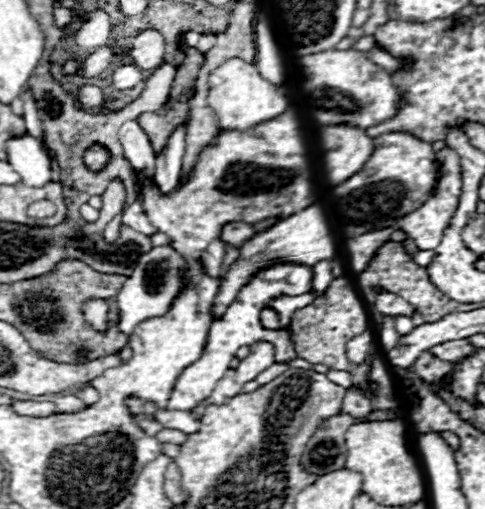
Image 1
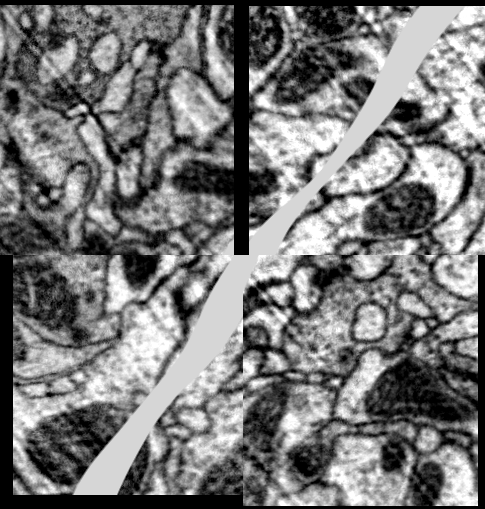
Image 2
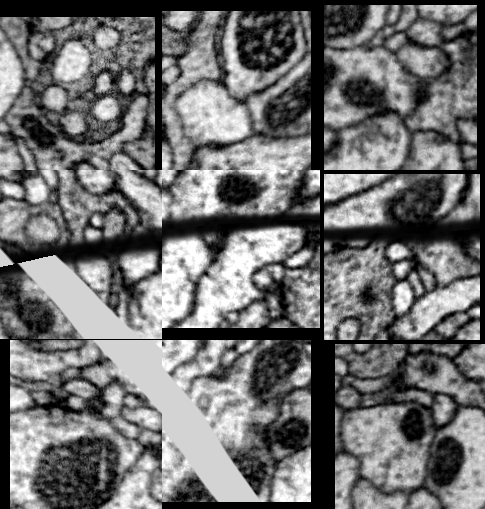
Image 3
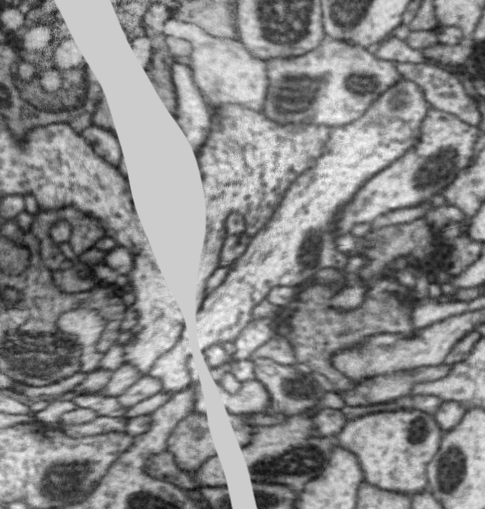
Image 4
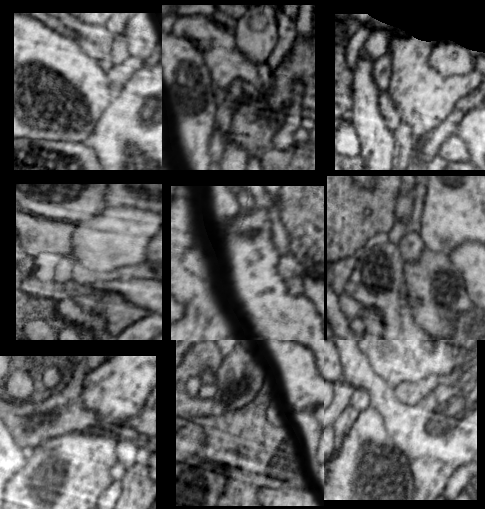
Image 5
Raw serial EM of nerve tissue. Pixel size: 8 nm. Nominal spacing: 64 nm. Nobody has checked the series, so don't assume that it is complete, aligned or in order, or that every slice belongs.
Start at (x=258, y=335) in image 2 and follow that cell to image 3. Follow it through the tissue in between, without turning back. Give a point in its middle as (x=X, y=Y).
(x=263, y=279)

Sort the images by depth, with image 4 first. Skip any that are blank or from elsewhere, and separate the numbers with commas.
4, 5, 3, 1, 2

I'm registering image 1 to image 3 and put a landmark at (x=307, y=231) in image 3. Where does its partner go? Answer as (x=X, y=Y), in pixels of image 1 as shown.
(x=325, y=266)

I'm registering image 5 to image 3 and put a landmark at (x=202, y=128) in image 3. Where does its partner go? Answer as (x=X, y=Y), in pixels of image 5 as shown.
(x=134, y=249)

